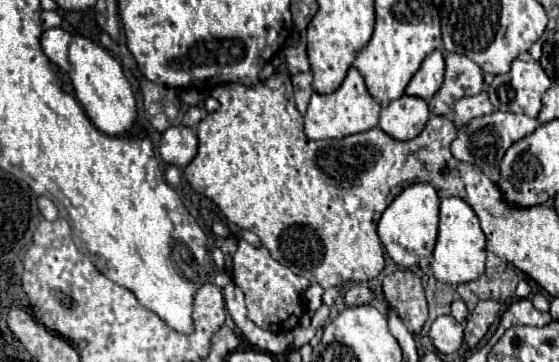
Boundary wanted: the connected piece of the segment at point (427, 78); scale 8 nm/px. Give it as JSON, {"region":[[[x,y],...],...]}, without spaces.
{"region":[[[441,50],[431,52],[421,68],[417,70],[417,74],[411,78],[411,82],[405,88],[405,94],[409,96],[419,96],[423,100],[431,100],[433,94],[441,88],[443,84],[443,72],[445,72],[445,62],[443,62],[443,54]]]}

